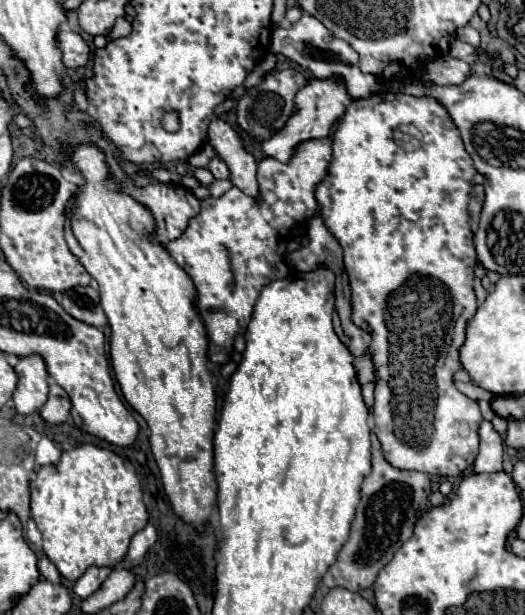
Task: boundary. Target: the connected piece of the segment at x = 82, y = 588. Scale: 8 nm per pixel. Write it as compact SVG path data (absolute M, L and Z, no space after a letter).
M89 567L85 575L75 583L73 593L81 599L87 599L91 593L95 593L101 587L101 583L109 577L109 573L111 573L109 567Z

